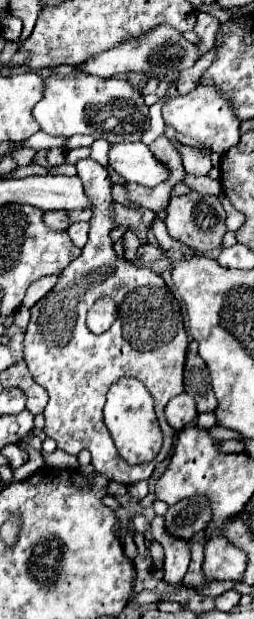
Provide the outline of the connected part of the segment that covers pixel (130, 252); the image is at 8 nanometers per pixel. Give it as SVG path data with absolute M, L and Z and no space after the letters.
M132 230L124 232L122 240L124 240L124 258L132 262L132 260L136 258L136 250L138 250L138 246L140 246L140 240L136 238L136 234L134 234Z

